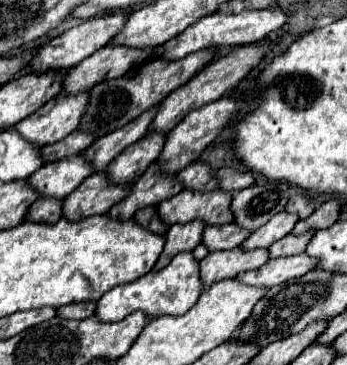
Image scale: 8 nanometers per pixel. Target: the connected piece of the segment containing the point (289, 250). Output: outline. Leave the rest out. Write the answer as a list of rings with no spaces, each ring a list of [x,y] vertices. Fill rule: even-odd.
[[[308,231],[304,235],[286,235],[284,239],[278,239],[276,243],[270,245],[270,259],[274,257],[286,257],[286,255],[294,255],[294,253],[304,253],[306,245],[310,243],[314,231]]]

